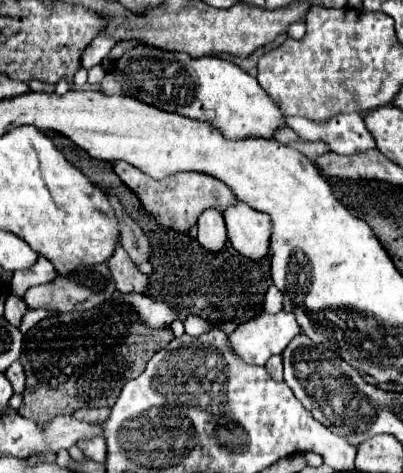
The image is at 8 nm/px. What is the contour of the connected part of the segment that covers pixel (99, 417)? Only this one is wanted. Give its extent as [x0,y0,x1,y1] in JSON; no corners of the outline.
[72,407,110,423]

